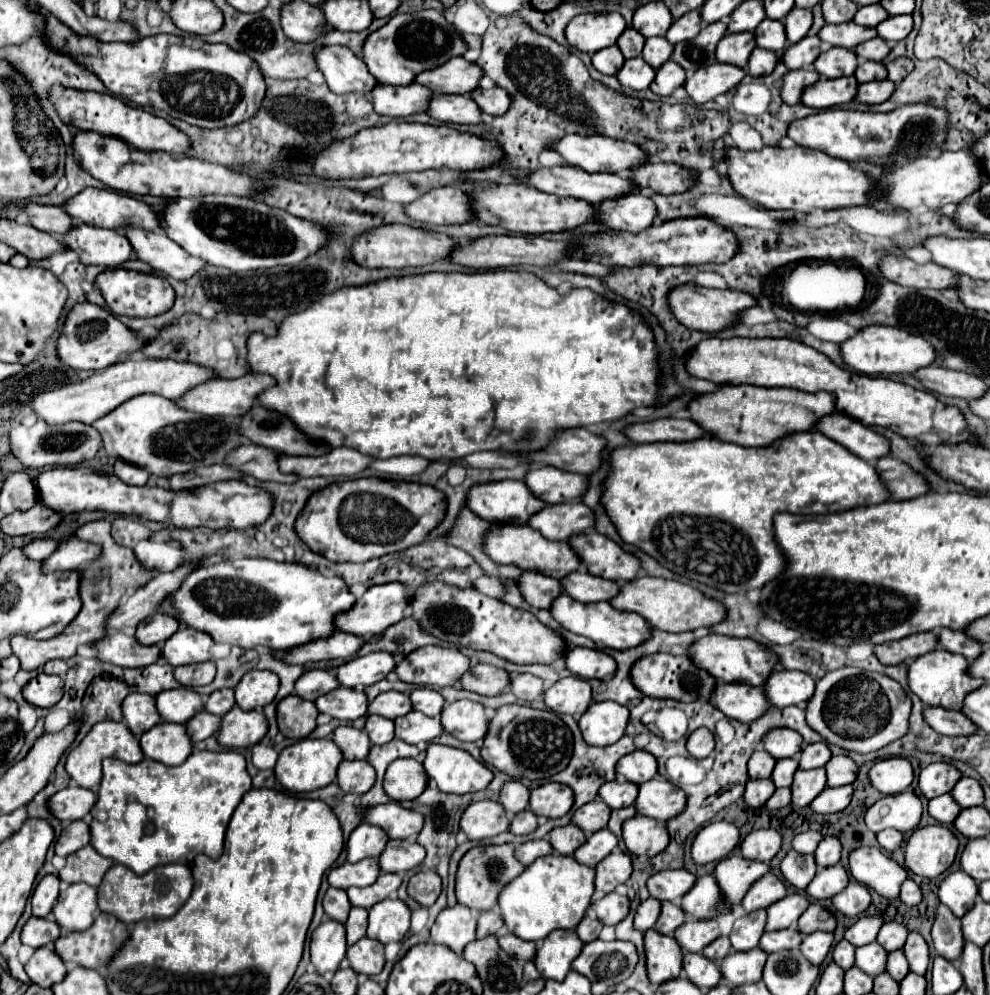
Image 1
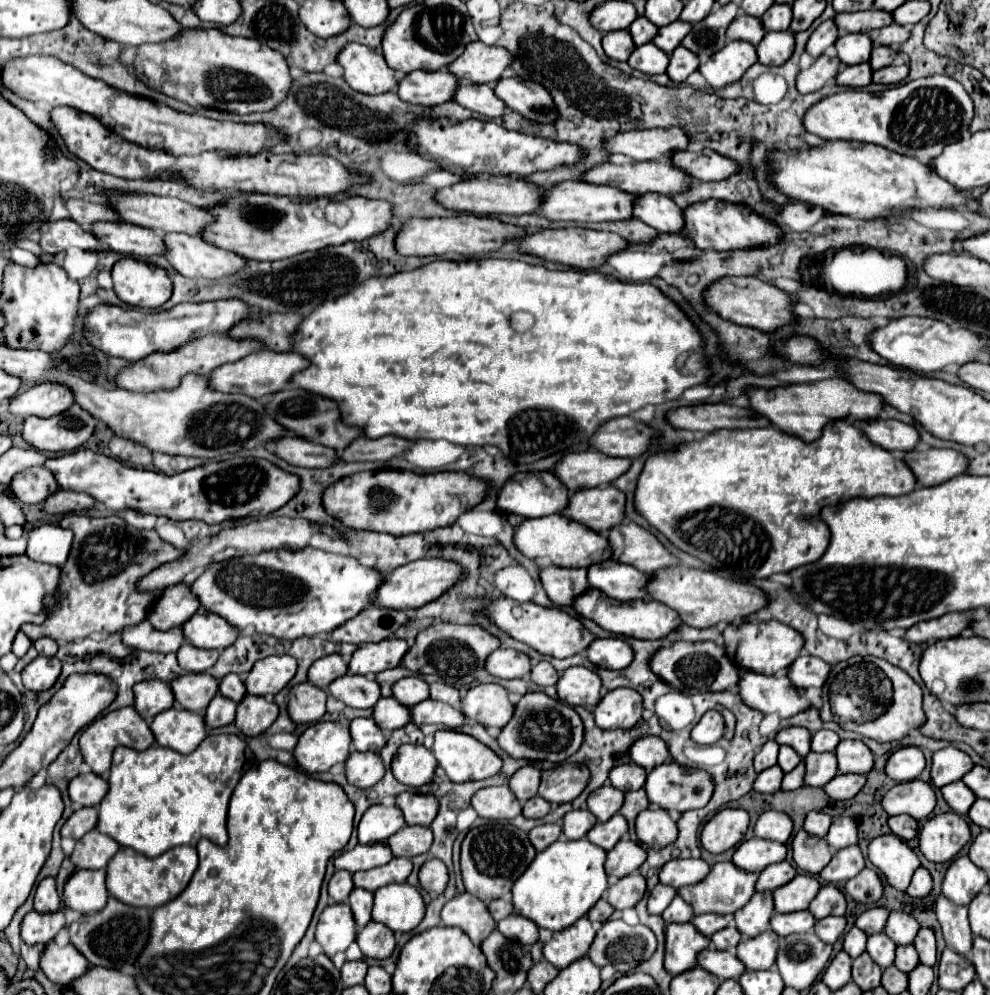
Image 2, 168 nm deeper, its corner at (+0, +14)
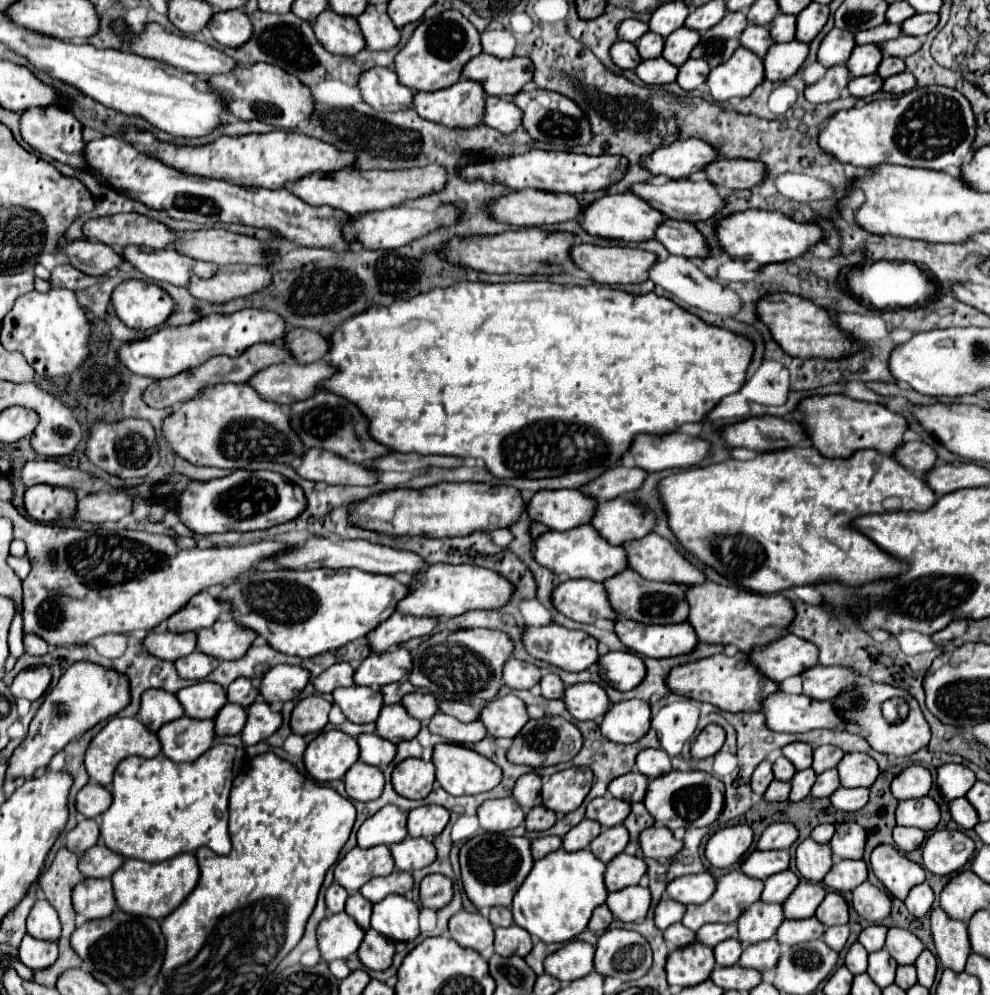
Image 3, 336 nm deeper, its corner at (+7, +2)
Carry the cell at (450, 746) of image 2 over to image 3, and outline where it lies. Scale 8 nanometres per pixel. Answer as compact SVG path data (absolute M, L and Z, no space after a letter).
M439 742L433 750L433 764L437 768L437 782L441 784L443 790L447 790L453 796L489 792L491 788L495 788L501 782L501 768L497 764L493 764L489 758L477 754L475 750L469 750L459 744Z

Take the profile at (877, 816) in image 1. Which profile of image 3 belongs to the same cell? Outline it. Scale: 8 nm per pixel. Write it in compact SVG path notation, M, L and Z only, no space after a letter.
M923 796L919 800L903 800L897 806L895 818L899 826L915 826L929 832L939 822L939 806L929 796Z

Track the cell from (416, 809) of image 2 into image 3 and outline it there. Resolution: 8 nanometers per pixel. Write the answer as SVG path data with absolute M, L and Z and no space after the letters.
M419 806L407 812L407 832L413 838L433 838L443 832L449 812L443 806Z

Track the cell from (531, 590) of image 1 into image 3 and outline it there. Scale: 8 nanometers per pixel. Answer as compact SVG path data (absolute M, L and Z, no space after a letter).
M565 580L551 592L551 602L557 612L575 622L593 624L597 618L617 620L617 614L607 602L601 582L593 580Z

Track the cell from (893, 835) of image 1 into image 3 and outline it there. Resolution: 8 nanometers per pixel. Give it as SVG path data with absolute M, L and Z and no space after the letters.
M895 826L893 828L893 840L901 852L911 852L917 846L923 844L925 832L919 828L905 828L905 826Z

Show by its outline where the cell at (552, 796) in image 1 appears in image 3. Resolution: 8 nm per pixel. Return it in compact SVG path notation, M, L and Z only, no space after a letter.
M567 768L557 772L543 784L541 804L557 814L569 814L583 804L591 790L591 780L593 772L589 768Z

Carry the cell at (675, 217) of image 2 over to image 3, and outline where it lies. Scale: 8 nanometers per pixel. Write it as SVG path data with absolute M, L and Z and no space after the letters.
M663 220L655 240L659 240L669 250L669 254L675 254L675 256L693 258L693 256L707 254L707 244L691 222Z

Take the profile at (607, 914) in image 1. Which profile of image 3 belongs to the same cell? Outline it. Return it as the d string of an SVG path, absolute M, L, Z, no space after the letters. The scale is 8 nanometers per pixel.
M627 886L623 890L611 892L607 896L609 910L621 922L639 922L645 918L651 906L651 894L647 888L641 886Z

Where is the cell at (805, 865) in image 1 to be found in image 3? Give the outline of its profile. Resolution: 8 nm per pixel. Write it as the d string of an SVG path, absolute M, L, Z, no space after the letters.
M805 838L795 852L795 864L799 874L809 882L821 882L829 868L833 866L829 844L817 844L811 838Z

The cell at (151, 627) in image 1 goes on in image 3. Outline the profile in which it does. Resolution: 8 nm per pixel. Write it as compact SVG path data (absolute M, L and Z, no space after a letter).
M197 594L181 610L177 610L173 616L167 618L167 630L175 632L175 634L183 634L183 632L189 632L189 630L197 632L201 628L209 628L219 616L223 616L227 612L229 612L229 604L221 604L217 598L213 598L209 594Z

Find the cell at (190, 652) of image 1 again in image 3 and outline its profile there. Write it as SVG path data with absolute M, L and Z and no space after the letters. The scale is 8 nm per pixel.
M227 616L219 618L211 628L197 632L197 650L217 660L237 660L247 652L255 638L255 632L235 624Z

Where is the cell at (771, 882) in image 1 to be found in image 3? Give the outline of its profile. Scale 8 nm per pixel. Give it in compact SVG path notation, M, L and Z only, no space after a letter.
M785 870L779 874L773 874L765 880L765 888L761 892L761 900L763 902L785 902L789 898L789 894L795 890L795 886L799 884L799 878L795 872Z

